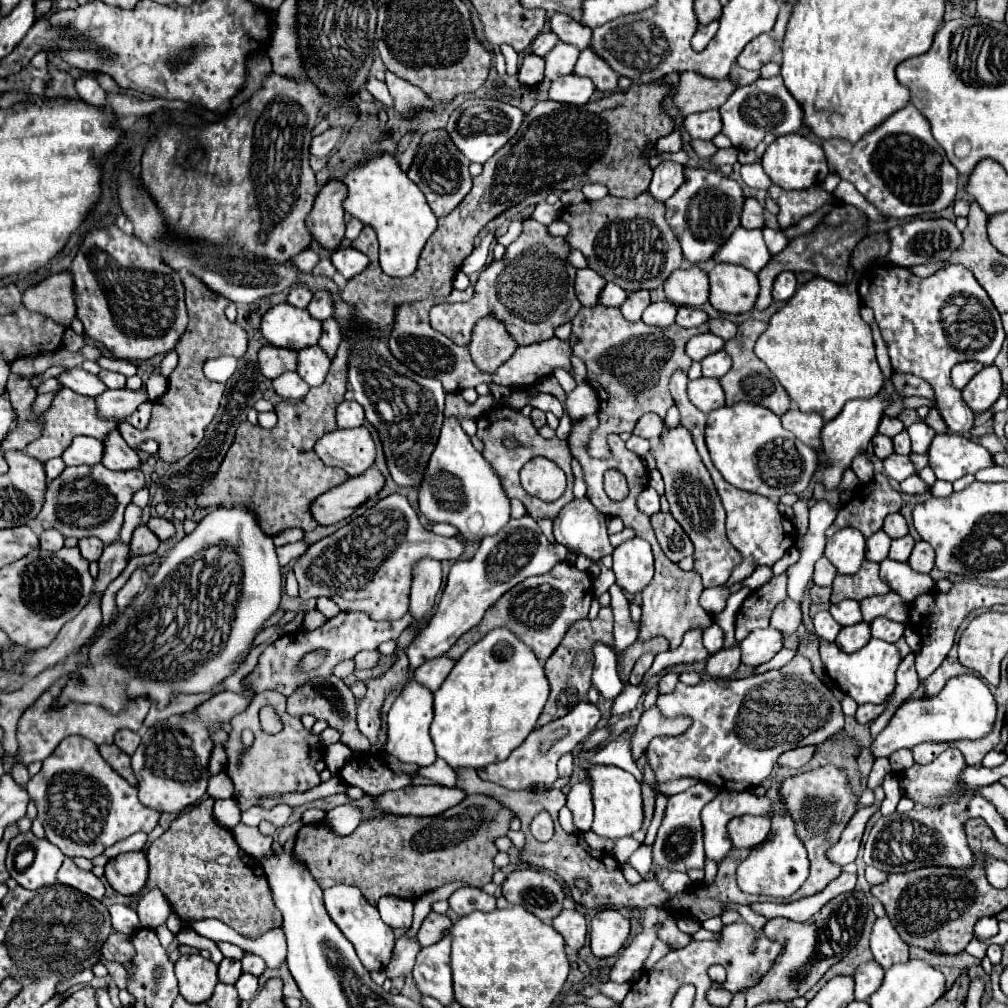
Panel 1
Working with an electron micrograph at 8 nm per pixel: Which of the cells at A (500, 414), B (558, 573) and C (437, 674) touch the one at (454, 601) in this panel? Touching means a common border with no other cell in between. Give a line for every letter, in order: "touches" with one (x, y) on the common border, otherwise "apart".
A: touches (531, 517)
B: touches (500, 597)
C: touches (430, 659)

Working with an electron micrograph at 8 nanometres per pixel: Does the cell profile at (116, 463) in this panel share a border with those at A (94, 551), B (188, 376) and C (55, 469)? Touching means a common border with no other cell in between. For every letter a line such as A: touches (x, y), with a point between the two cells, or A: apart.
A: apart
B: touches (124, 439)
C: apart

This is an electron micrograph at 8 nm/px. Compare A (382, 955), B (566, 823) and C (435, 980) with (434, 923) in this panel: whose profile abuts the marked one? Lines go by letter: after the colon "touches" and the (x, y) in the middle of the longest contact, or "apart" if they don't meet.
A: apart
B: apart
C: touches (436, 942)

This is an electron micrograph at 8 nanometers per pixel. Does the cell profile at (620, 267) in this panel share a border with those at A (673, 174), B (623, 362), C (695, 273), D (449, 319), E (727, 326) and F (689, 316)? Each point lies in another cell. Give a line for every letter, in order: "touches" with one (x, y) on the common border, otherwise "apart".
A: touches (654, 198)
B: apart
C: touches (672, 272)
D: touches (567, 242)
E: apart
F: apart

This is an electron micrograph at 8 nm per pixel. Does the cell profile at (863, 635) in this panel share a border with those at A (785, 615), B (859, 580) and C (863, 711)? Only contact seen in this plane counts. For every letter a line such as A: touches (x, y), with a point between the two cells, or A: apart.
A: apart
B: apart
C: apart

